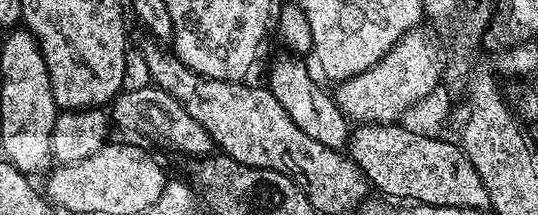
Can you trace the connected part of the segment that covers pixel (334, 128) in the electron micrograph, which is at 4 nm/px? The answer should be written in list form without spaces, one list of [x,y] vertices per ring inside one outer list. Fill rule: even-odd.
[[[278,58],[268,73],[266,88],[274,95],[274,99],[278,99],[278,103],[282,103],[286,115],[290,115],[292,122],[298,127],[302,127],[302,131],[306,131],[306,135],[310,135],[310,139],[318,139],[318,143],[322,143],[322,147],[331,149],[343,150],[347,146],[350,140],[349,117],[341,111],[335,96],[329,90],[327,93],[312,78],[311,71],[298,58]]]

